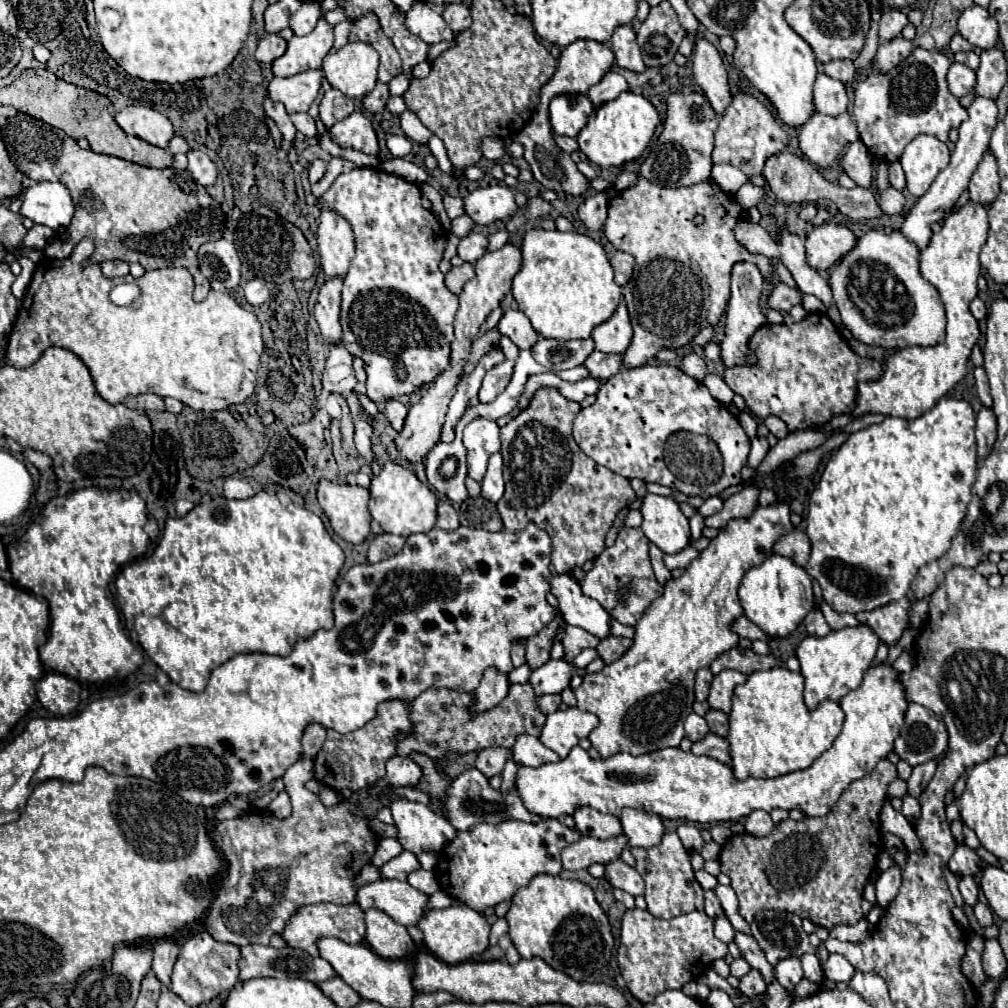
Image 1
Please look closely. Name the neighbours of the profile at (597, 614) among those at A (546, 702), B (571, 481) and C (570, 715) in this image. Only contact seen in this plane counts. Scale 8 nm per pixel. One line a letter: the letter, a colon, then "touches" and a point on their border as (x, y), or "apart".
A: apart
B: touches (561, 574)
C: apart

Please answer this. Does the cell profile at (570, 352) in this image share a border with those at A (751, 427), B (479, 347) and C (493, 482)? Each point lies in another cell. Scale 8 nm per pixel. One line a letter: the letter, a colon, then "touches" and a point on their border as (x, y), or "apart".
A: apart
B: apart
C: apart

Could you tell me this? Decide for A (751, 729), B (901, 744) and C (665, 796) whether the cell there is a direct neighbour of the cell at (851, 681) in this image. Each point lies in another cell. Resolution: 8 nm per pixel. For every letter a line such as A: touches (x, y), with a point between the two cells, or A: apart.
A: touches (803, 696)
B: apart
C: touches (857, 686)

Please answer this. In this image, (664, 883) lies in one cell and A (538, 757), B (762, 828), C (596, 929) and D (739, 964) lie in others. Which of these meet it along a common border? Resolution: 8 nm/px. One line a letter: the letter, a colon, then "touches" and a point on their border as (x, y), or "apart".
A: apart
B: apart
C: apart
D: apart

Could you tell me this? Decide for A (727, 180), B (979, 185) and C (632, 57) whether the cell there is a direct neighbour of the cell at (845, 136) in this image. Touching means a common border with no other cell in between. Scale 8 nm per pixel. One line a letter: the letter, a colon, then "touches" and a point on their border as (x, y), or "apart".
A: apart
B: apart
C: apart

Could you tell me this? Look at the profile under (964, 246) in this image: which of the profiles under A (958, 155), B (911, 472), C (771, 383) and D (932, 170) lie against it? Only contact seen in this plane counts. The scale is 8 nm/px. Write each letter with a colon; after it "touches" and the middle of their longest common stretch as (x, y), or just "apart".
A: touches (927, 244)
B: touches (917, 416)
C: touches (865, 380)
D: apart

